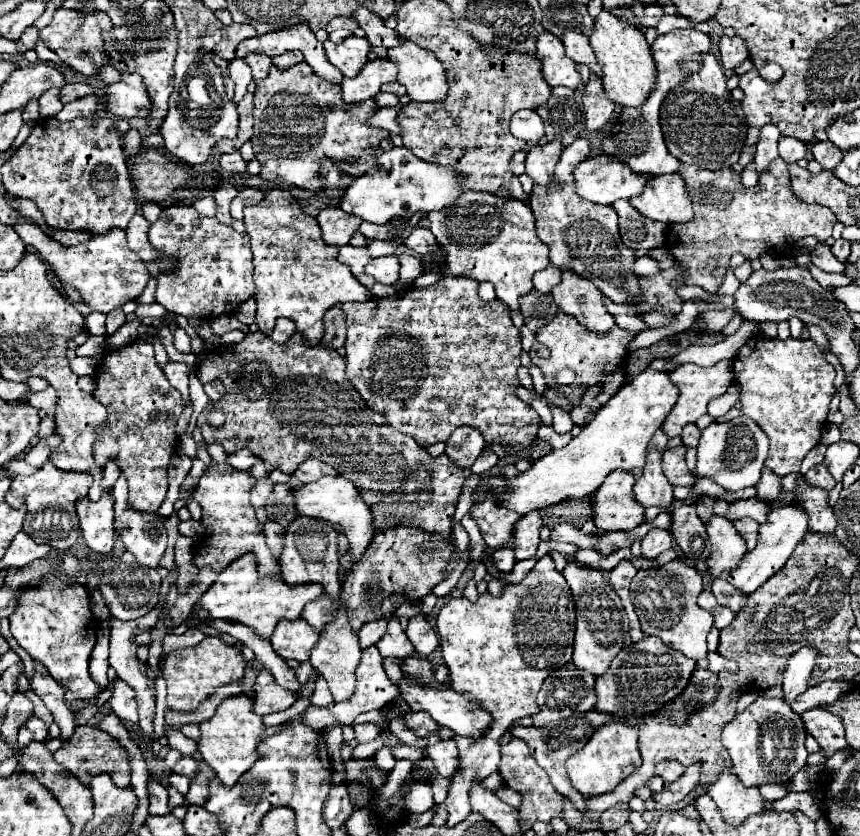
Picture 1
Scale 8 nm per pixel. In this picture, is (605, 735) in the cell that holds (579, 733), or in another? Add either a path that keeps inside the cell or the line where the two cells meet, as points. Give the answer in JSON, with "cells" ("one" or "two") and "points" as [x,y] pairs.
{"cells":"two","points":[[566,771],[566,760],[577,753],[579,749],[582,749],[591,738],[591,735],[601,725],[605,725],[609,721],[625,721]]}

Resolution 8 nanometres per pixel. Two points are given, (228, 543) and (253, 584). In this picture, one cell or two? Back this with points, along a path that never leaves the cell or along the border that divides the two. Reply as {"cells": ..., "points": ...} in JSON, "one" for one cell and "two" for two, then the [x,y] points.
{"cells":"two","points":[[202,596],[216,581],[220,572],[223,572],[235,559],[238,559],[245,553],[253,553],[255,555],[259,575],[282,578]]}

